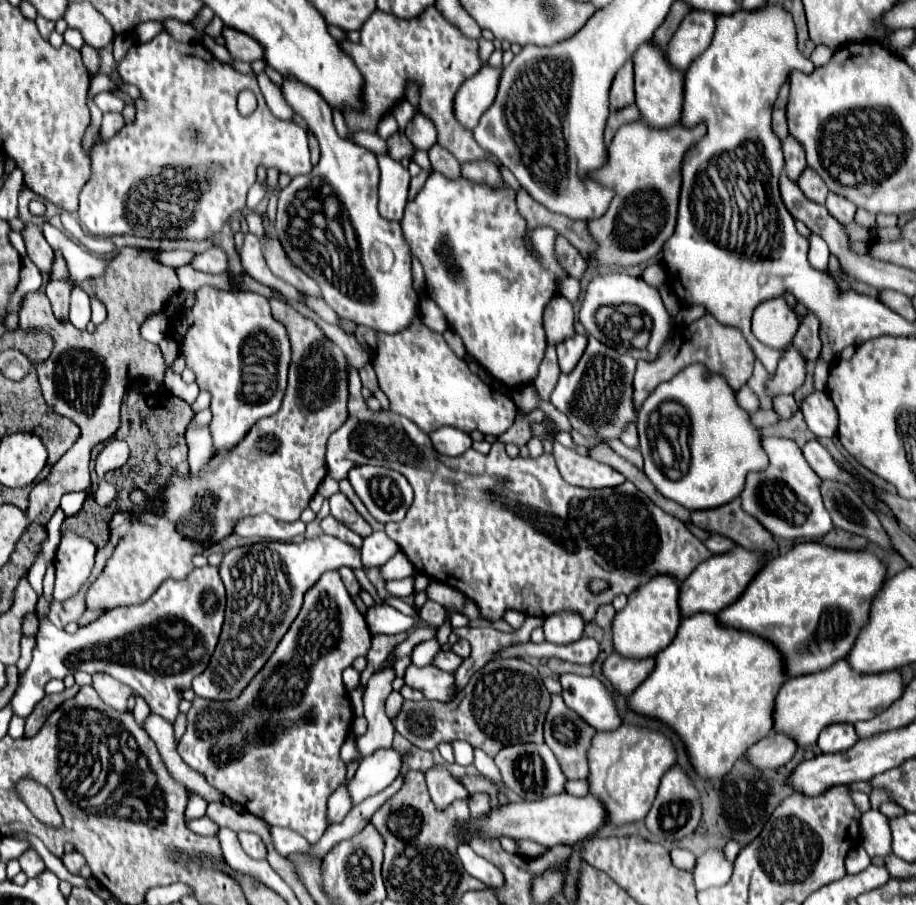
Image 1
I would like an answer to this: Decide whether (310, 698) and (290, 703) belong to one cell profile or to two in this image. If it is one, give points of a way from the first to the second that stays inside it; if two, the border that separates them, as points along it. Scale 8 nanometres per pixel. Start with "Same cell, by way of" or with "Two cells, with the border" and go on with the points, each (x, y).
Same cell, by way of (290, 706)

